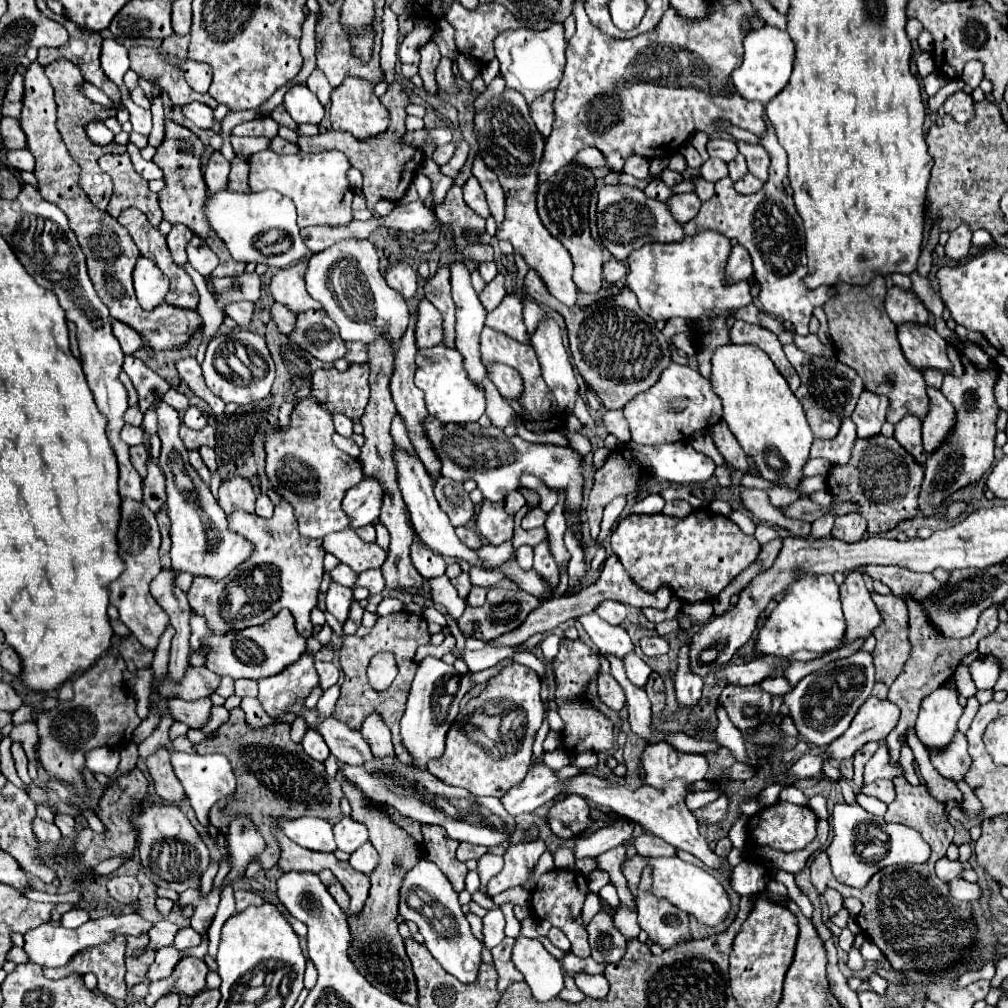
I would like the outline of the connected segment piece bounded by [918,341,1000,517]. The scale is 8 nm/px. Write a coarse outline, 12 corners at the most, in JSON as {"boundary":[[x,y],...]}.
{"boundary":[[954,347],[962,377],[944,377],[956,409],[948,441],[924,465],[918,509],[934,515],[994,463],[994,383],[980,347]]}

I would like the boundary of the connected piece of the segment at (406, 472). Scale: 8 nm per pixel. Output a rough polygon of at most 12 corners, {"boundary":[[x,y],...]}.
{"boundary":[[394,449],[398,487],[432,551],[482,567],[454,533],[420,459]]}

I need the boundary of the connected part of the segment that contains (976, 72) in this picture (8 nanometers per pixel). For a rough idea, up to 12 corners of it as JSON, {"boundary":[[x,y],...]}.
{"boundary":[[968,61],[960,77],[972,89],[984,79],[982,63]]}

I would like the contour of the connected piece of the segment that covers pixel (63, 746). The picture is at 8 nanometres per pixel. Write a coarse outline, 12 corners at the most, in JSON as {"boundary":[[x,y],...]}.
{"boundary":[[104,655],[72,701],[38,715],[40,763],[86,791],[86,751],[126,745],[142,721],[126,661]]}

